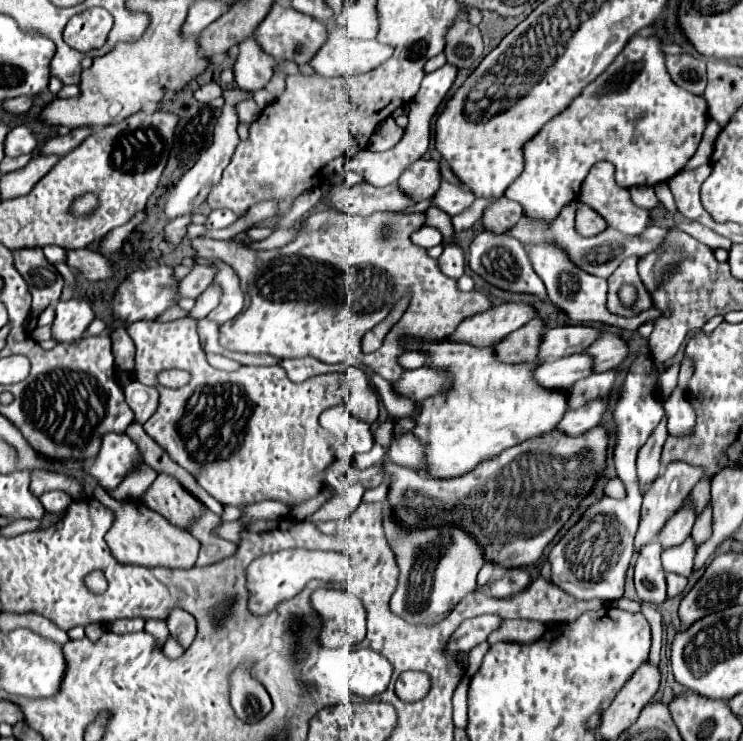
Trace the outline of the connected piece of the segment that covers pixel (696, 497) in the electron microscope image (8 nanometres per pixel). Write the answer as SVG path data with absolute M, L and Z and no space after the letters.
M702 480L700 484L696 484L690 498L696 502L696 514L700 514L710 498L710 480Z

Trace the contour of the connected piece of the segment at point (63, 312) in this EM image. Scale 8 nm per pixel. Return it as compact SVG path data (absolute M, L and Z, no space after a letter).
M68 300L56 304L56 318L52 334L58 342L76 342L84 336L88 324L94 320L94 312L84 300Z

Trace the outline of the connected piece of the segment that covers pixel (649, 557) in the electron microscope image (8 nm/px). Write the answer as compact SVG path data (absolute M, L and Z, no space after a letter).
M654 540L646 544L638 554L634 566L634 584L638 598L654 606L660 606L666 600L666 578L660 562L660 552L662 552L660 542Z

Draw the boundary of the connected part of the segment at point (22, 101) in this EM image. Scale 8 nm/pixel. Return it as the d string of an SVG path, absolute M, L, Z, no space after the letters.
M18 96L18 98L10 98L6 102L2 102L2 108L10 110L12 114L20 114L20 112L28 112L34 106L36 96Z

